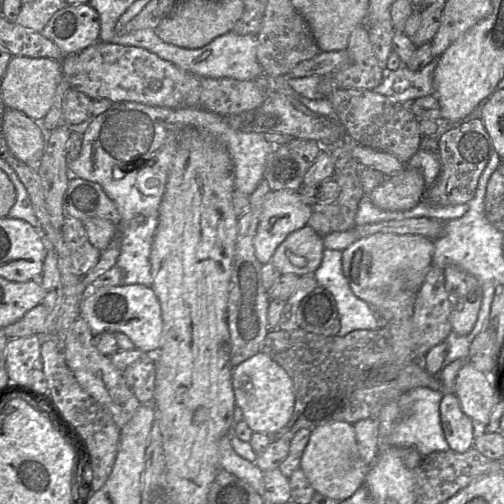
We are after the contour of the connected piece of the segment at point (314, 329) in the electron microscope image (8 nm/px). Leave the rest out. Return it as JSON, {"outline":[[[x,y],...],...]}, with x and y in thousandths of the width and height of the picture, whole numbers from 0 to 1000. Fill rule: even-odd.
{"outline":[[[629,567],[595,599],[591,651],[639,667],[667,667],[677,651],[675,627],[661,585]]]}

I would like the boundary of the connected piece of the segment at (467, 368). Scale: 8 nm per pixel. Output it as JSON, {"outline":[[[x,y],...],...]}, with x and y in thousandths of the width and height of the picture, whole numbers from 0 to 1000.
{"outline":[[[927,716],[907,742],[899,780],[911,792],[919,817],[938,835],[942,873],[944,867],[964,857],[972,821],[988,798],[988,772],[972,758],[970,746],[952,738],[935,718]]]}

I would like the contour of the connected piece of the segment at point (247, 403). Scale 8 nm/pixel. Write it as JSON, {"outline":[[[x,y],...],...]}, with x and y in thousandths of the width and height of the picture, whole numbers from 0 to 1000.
{"outline":[[[514,696],[462,730],[460,766],[468,806],[478,812],[484,835],[502,857],[542,865],[575,833],[585,802],[581,756],[567,734],[526,700]]]}

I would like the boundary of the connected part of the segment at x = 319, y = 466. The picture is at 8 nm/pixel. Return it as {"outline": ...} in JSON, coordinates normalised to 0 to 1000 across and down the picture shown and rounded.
{"outline":[[[667,835],[619,851],[597,909],[595,929],[625,976],[679,996],[722,962],[734,927],[728,927],[714,907],[700,843]]]}

